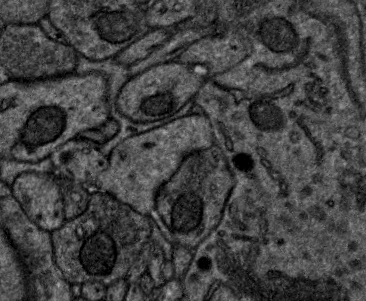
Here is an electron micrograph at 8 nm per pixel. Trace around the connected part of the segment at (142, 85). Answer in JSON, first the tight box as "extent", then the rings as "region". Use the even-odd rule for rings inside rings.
{"extent":[116,60,205,122],"region":[[[178,60],[158,64],[131,77],[121,88],[116,99],[116,106],[120,113],[136,122],[159,120],[174,114],[190,99],[194,99],[205,79],[204,75],[195,74],[188,65],[185,65]]]}

